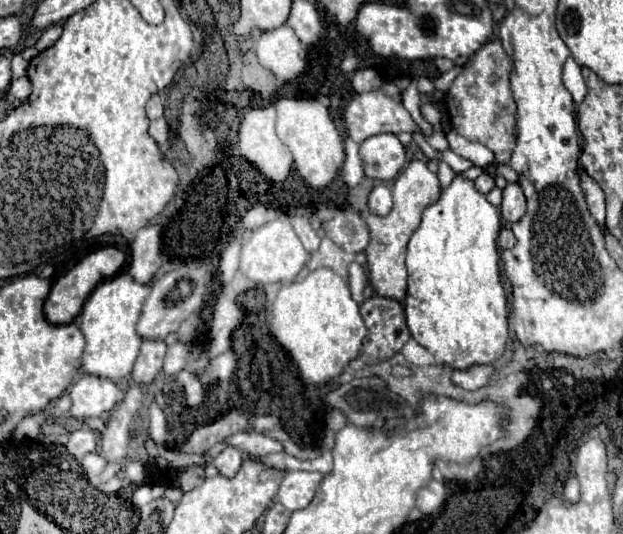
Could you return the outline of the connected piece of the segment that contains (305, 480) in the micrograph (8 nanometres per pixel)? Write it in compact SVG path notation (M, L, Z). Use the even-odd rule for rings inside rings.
M288 471L280 491L278 491L278 501L288 509L288 511L298 511L310 505L318 485L322 481L322 473L310 473L310 471Z

